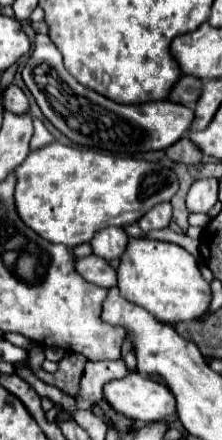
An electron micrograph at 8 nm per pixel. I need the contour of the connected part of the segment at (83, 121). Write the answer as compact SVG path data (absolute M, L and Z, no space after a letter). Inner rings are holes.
M35 35L35 49L23 69L23 81L43 115L73 143L111 155L133 157L151 149L167 149L189 131L193 111L171 101L149 101L139 105L115 103L109 97L81 85L65 67L59 49L49 35Z

